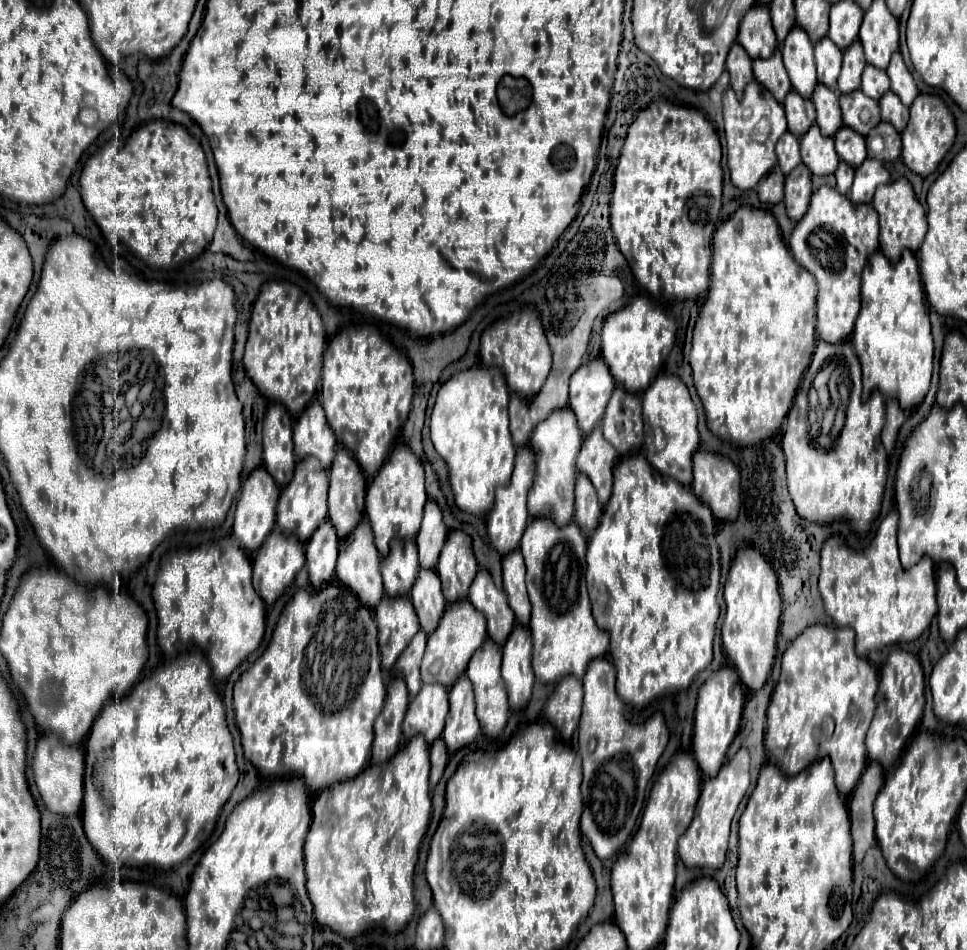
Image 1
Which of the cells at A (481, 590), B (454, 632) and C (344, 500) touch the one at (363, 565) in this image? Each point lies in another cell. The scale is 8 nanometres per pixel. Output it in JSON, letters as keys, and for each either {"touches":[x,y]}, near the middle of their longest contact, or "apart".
{"A":"apart","B":"apart","C":{"touches":[353,528]}}

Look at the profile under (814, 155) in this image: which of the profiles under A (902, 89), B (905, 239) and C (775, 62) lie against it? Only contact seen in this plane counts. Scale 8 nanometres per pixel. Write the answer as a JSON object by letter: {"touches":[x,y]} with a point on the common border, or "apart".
{"A":"apart","B":"apart","C":"apart"}

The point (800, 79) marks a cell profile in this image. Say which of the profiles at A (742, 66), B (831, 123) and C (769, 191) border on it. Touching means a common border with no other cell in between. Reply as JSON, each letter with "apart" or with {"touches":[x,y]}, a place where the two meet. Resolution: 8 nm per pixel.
{"A":"apart","B":{"touches":[813,90]},"C":"apart"}

